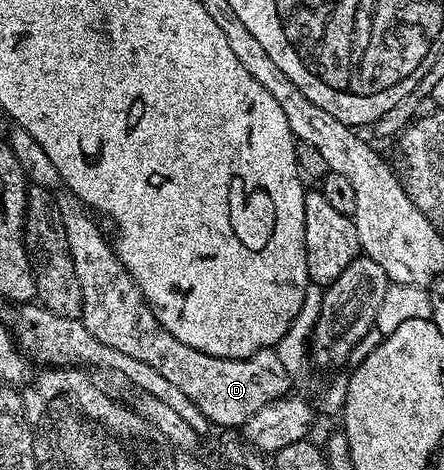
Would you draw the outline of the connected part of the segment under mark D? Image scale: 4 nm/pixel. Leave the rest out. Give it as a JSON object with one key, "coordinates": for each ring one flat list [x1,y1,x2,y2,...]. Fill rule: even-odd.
{"coordinates":[[66,193,60,199,61,215,63,216,63,228,67,228,67,244,71,248,71,260,73,271,79,280,79,288,83,288,83,308,81,309,81,323,96,336,103,340,103,344,124,352,135,360,143,360,143,364,151,364,158,372,163,372,163,377,171,380,180,390,188,396,207,416,214,427,244,427,246,420,255,416,263,404,274,402,276,398,284,398,290,393,291,379,283,368,282,361,273,348,260,350,246,358,220,358,219,356,207,356,207,352,199,352,183,344,183,340,175,340,163,324,155,316,155,312,149,306,149,301,143,296,143,292,135,284,135,280,127,272,127,268,117,258,116,249,107,239,101,235,101,230,92,222,90,211,78,201,71,193]]}

